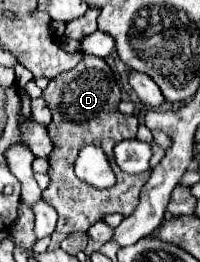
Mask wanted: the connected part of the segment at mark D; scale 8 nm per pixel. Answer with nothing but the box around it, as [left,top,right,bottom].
[43,54,151,234]

